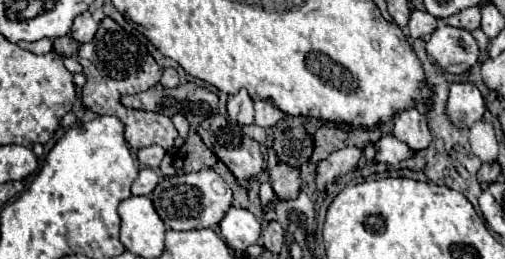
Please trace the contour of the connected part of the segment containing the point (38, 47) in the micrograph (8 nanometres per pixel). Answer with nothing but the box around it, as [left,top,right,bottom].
[17,39,53,55]

